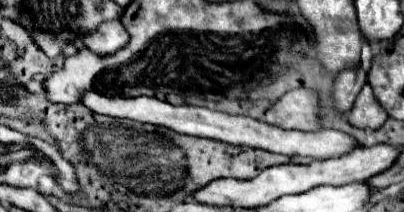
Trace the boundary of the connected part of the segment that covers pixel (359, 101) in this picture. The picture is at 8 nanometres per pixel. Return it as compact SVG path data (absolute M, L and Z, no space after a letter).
M365 85L355 99L353 109L347 115L349 125L359 127L359 129L379 129L385 123L385 119L387 119L387 113L383 109L379 109L379 105L373 97L373 89L369 85Z

